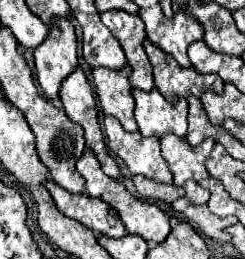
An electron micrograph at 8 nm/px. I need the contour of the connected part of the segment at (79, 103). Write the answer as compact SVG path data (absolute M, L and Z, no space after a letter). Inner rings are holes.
M77 67L65 79L65 85L61 85L61 103L63 103L67 117L83 127L87 147L99 159L103 173L113 177L113 179L119 179L121 169L119 169L117 161L109 155L105 139L103 139L101 125L99 125L99 109L97 109L95 91L89 85L81 67Z

